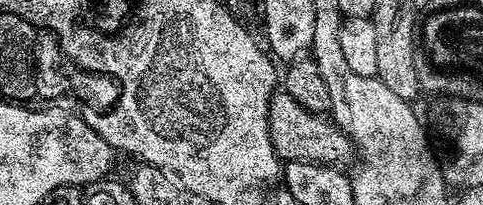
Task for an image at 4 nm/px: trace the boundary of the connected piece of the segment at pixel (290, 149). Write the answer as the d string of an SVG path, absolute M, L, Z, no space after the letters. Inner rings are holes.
M274 92L271 96L269 111L267 112L267 124L271 132L271 144L282 163L323 162L327 166L337 166L338 164L345 164L341 162L354 157L355 147L353 143L349 141L349 137L333 121L328 117L312 114L307 108L303 108L303 105L299 104L297 100L284 92Z

